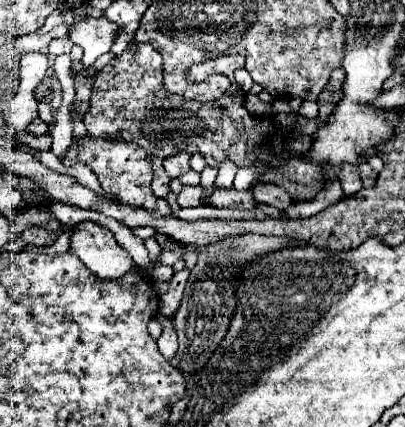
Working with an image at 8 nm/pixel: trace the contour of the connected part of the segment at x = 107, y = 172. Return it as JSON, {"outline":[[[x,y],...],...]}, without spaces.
{"outline":[[[85,134],[81,140],[73,138],[73,144],[67,148],[63,154],[63,164],[65,166],[75,166],[75,164],[85,164],[89,166],[97,178],[101,188],[117,198],[123,204],[133,204],[149,210],[159,210],[163,216],[171,214],[171,208],[165,198],[155,198],[151,190],[151,180],[153,180],[153,170],[145,158],[145,150],[133,142],[121,142],[121,140],[105,140],[105,138],[93,138],[91,134]]]}

